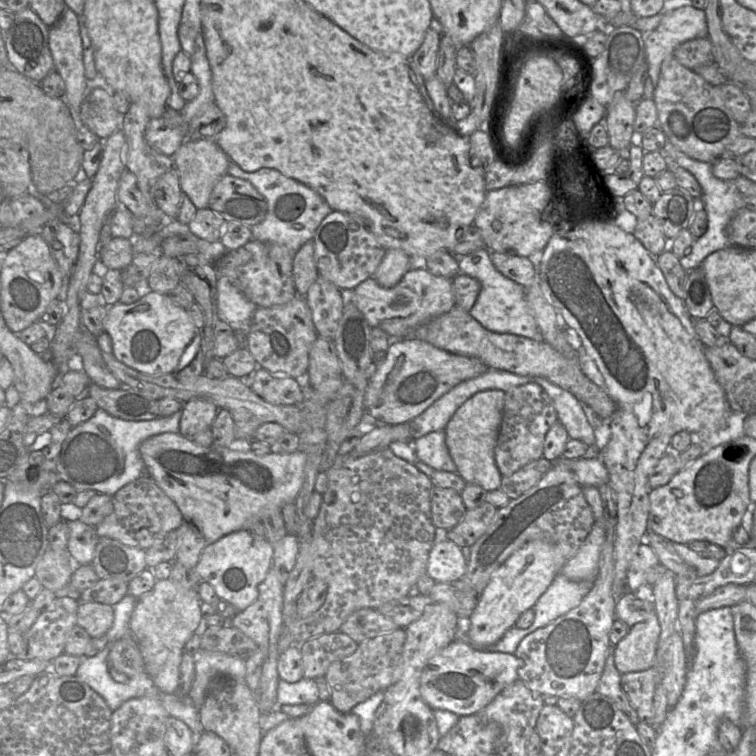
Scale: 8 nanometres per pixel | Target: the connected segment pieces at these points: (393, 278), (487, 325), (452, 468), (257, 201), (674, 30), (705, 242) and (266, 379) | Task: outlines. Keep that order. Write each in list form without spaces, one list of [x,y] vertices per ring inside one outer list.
[[[388,249],[373,277],[384,288],[396,286],[411,270],[411,257],[400,249]]]
[[[487,248],[456,257],[460,273],[477,279],[481,284],[481,291],[469,312],[475,320],[485,329],[492,332],[541,339],[533,312],[526,300],[526,289],[505,277],[496,269],[490,258],[490,251]]]
[[[444,430],[428,433],[409,443],[420,462],[435,470],[457,473],[457,467],[446,445]]]
[[[225,174],[213,187],[209,208],[218,212],[226,222],[239,222],[251,228],[265,219],[268,205],[263,195],[249,181]]]
[[[692,5],[665,13],[655,30],[643,33],[647,71],[653,86],[656,88],[658,84],[664,60],[674,57],[676,47],[686,41],[705,37],[708,37],[705,11]]]
[[[689,169],[689,171],[695,175],[697,175],[697,177],[695,177],[697,179],[697,181],[699,182],[701,188],[702,188],[702,195],[701,195],[701,204],[703,206],[703,208],[705,209],[706,213],[707,213],[707,217],[708,217],[708,228],[707,228],[707,231],[705,232],[704,235],[702,235],[701,237],[697,238],[694,240],[694,243],[692,244],[691,248],[689,249],[688,253],[686,253],[683,257],[681,257],[679,260],[680,260],[680,264],[682,266],[682,268],[687,271],[687,270],[690,270],[690,269],[693,269],[693,268],[696,268],[696,267],[699,267],[701,265],[701,263],[703,262],[703,260],[708,256],[710,255],[711,253],[715,252],[715,251],[718,251],[718,250],[721,250],[721,249],[724,249],[726,247],[729,247],[730,246],[730,243],[729,243],[729,240],[728,240],[728,236],[727,236],[727,227],[730,223],[730,221],[732,220],[733,216],[735,215],[735,213],[741,209],[741,208],[744,208],[746,207],[746,202],[745,202],[745,196],[738,190],[738,188],[736,187],[736,185],[734,184],[734,181],[726,181],[726,180],[723,180],[723,179],[719,179],[717,177],[715,177],[713,175],[713,172],[712,170],[707,170],[706,172],[704,171],[699,171],[699,170],[695,170],[695,173],[693,171],[691,171]]]
[[[264,367],[255,369],[251,389],[272,404],[299,405],[304,395],[302,385],[288,375],[274,375]]]

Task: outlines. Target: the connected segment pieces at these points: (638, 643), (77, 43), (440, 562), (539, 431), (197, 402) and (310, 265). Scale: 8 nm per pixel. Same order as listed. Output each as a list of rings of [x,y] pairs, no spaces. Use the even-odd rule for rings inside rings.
[[[654,612],[644,622],[630,627],[628,634],[614,646],[614,664],[622,674],[648,670],[656,665],[656,650],[661,628]]]
[[[66,8],[57,23],[49,27],[48,43],[54,63],[54,70],[61,76],[65,85],[65,92],[61,100],[68,107],[77,129],[81,126],[79,109],[84,95],[87,94],[86,86],[88,79],[84,73],[83,49],[78,18],[70,8]]]
[[[440,537],[429,553],[426,573],[436,582],[453,582],[464,578],[467,564],[461,548]]]
[[[528,383],[506,391],[495,447],[495,463],[501,475],[510,476],[528,463],[543,457],[545,436],[556,421],[553,402],[540,385]]]
[[[192,398],[184,403],[180,419],[180,434],[192,438],[200,431],[211,428],[219,407],[210,400]]]
[[[312,240],[302,245],[295,253],[292,268],[295,289],[299,295],[305,296],[310,286],[319,277]]]

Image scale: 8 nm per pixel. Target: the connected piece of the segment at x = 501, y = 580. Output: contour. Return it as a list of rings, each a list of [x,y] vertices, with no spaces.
[[[542,540],[530,541],[515,551],[480,594],[469,618],[468,642],[476,648],[486,648],[499,641],[526,610],[535,606],[566,562],[558,546]]]

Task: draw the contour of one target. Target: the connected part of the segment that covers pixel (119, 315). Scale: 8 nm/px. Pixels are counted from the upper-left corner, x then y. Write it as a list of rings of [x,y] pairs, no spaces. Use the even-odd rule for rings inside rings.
[[[153,290],[133,303],[118,301],[110,305],[103,327],[112,339],[114,356],[149,375],[175,372],[186,347],[198,332],[186,309],[174,303],[168,294]]]

